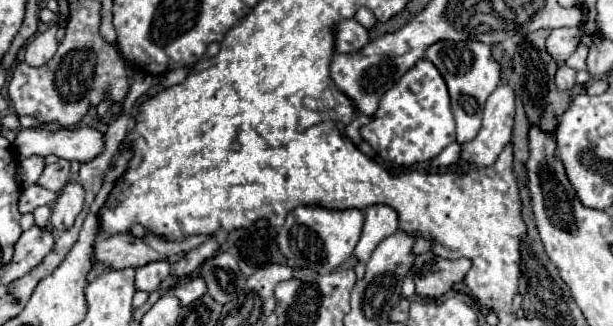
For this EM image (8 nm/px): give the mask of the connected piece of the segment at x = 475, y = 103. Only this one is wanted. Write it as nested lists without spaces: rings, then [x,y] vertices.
[[[443,40],[427,48],[425,56],[437,66],[437,70],[447,82],[451,94],[451,110],[457,122],[457,142],[459,144],[471,142],[477,136],[477,130],[481,128],[485,100],[501,82],[501,68],[499,62],[491,56],[491,46],[475,40],[465,40],[465,42]]]

